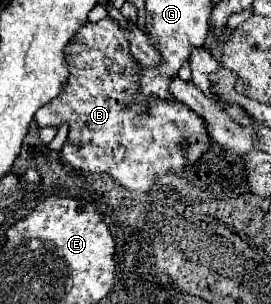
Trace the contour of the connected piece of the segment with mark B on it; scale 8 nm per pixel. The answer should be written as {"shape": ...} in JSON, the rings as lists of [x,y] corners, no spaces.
{"shape":[[[103,18],[95,24],[83,26],[67,46],[67,64],[69,64],[69,78],[63,90],[45,106],[41,106],[35,114],[39,126],[55,126],[69,124],[69,136],[63,144],[63,158],[75,168],[83,172],[97,172],[111,176],[117,184],[137,192],[149,192],[155,186],[155,176],[163,176],[167,172],[177,172],[191,162],[197,162],[201,154],[209,146],[209,132],[205,122],[193,114],[183,102],[163,102],[151,96],[151,110],[149,114],[141,112],[139,104],[131,104],[125,108],[125,100],[137,92],[137,66],[129,52],[129,42],[125,32],[113,22],[111,18]]]}

